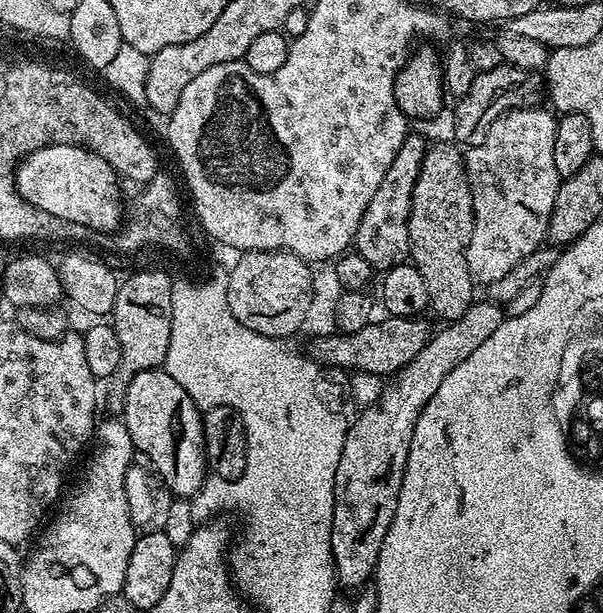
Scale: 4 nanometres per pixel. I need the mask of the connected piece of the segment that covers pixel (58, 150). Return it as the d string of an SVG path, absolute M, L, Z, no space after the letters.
M70 145L38 149L26 156L16 169L17 191L27 203L66 221L78 222L92 233L112 233L121 226L120 187L116 179L118 173L102 156L86 147Z

